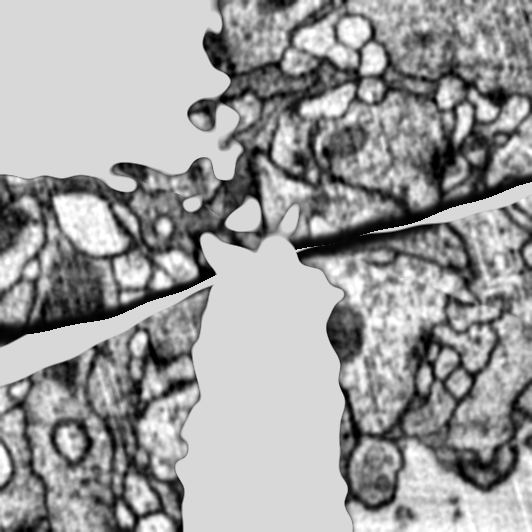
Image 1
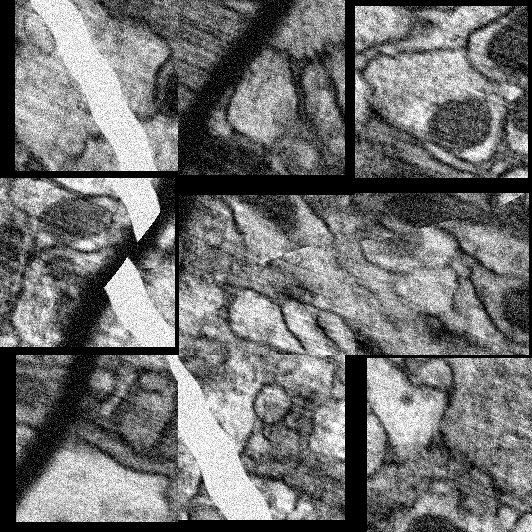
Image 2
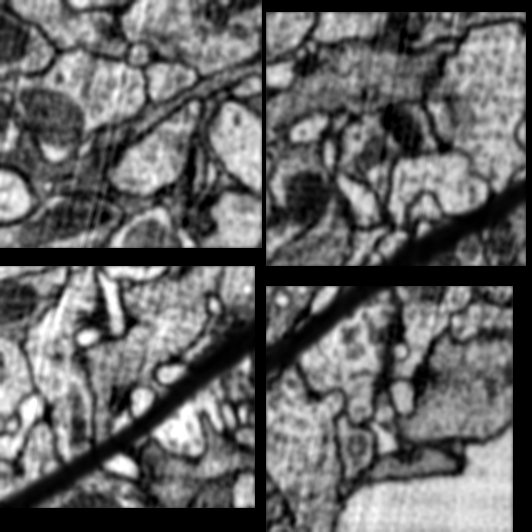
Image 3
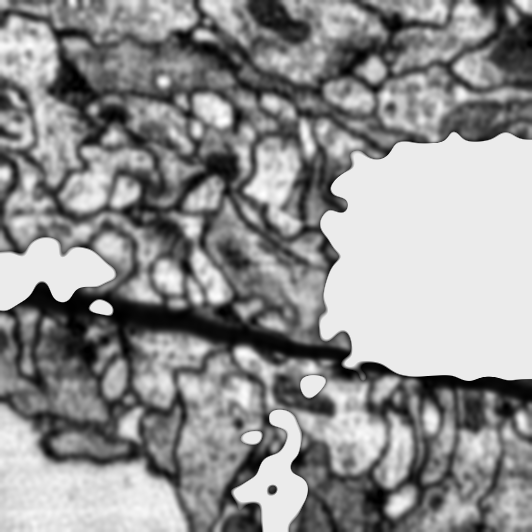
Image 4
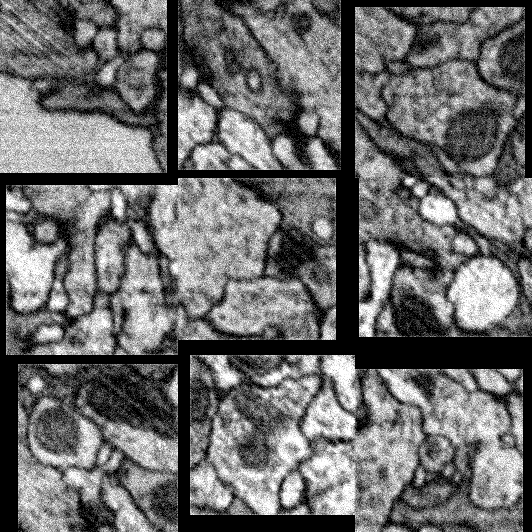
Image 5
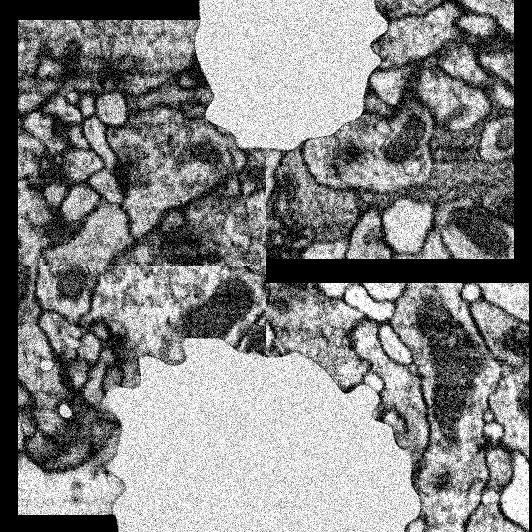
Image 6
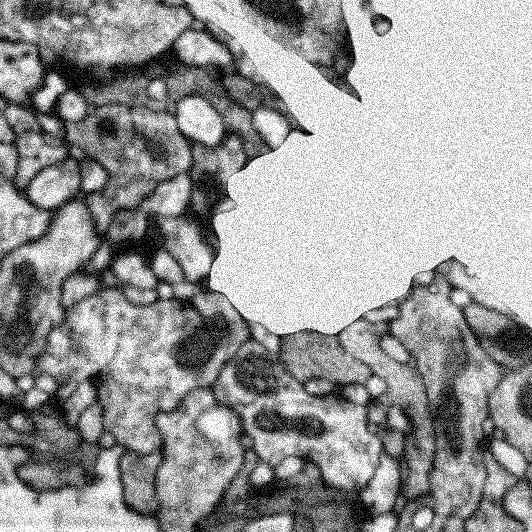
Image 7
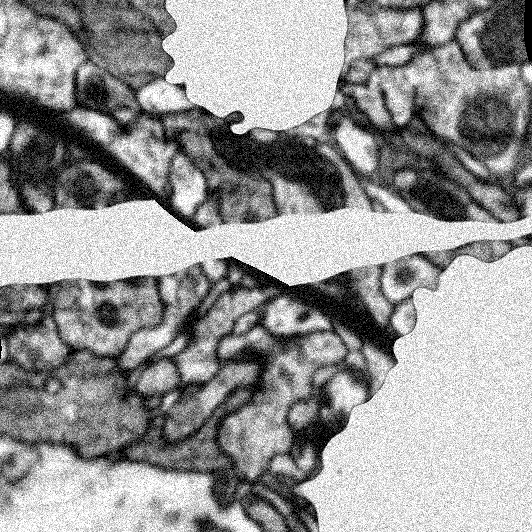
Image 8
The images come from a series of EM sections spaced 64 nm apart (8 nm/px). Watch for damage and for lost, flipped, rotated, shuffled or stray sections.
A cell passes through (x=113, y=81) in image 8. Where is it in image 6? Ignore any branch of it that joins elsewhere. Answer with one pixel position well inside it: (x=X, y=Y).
(x=166, y=161)

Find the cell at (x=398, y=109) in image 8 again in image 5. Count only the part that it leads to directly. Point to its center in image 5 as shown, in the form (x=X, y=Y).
(x=364, y=92)

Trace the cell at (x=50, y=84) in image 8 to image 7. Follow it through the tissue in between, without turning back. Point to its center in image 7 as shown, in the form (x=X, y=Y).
(x=16, y=73)

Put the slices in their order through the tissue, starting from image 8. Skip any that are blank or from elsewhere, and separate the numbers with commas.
8, 2, 5, 3, 4, 7, 6, 1

